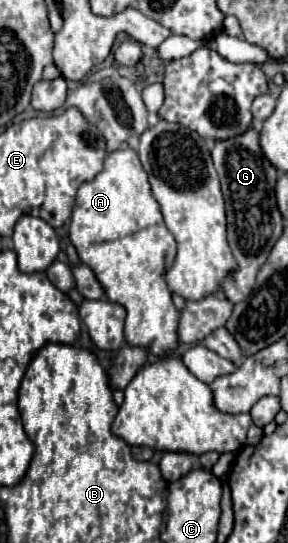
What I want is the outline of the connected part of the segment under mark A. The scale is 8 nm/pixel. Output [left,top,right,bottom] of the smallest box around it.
[70,148,180,356]

